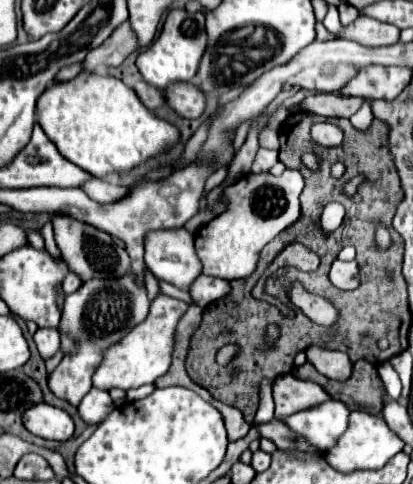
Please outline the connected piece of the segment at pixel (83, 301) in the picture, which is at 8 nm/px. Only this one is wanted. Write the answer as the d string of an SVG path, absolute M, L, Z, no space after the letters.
M132 273L122 279L90 279L76 293L66 297L60 331L76 339L76 353L66 355L48 379L48 387L58 399L78 407L82 397L92 389L92 375L100 365L104 351L146 319L150 301L146 289L136 285Z

